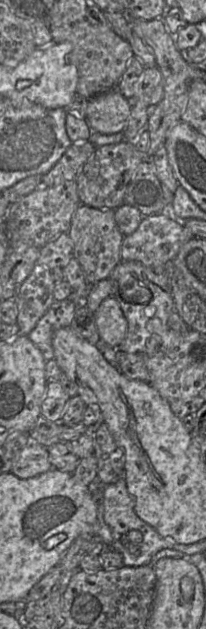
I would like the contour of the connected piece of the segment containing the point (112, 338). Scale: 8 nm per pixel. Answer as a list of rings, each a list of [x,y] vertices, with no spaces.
[[[114,296],[104,299],[94,312],[100,338],[112,347],[118,347],[125,339],[127,319]]]

